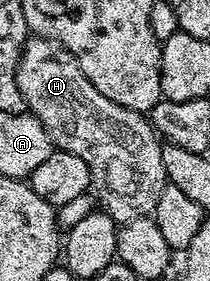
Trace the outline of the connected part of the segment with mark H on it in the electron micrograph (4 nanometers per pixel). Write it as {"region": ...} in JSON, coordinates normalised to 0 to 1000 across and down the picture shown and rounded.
{"region":[[[162,125],[129,142],[86,214],[76,295],[95,338],[114,338],[129,391],[190,423],[262,520],[290,541],[381,552],[381,566],[419,580],[429,651],[462,712],[500,733],[495,754],[533,765],[567,804],[729,762],[743,722],[762,722],[762,680],[781,680],[800,648],[771,577],[776,505],[681,406],[571,381],[571,367],[533,367],[533,352],[476,338],[476,324],[419,295],[400,253],[381,253],[381,224],[362,224],[362,210],[300,160],[233,132]]]}

